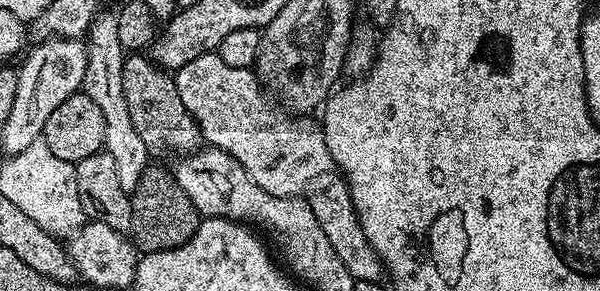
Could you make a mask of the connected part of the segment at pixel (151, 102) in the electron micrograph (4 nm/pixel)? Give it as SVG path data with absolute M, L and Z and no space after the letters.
M131 53L124 58L121 89L125 93L125 105L129 105L133 126L137 128L137 133L141 133L141 141L145 141L152 156L182 157L200 150L199 126L181 102L181 93L177 93L174 78L164 68L152 63L146 54Z

